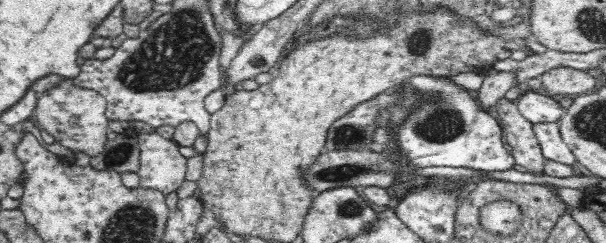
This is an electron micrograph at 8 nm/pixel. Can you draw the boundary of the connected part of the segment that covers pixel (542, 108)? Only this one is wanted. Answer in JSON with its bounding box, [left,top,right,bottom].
[516,92,565,124]

